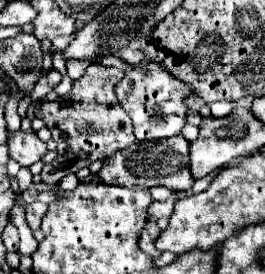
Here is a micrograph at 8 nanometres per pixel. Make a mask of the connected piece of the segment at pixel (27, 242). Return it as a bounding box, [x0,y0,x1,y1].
[17,220,37,256]

